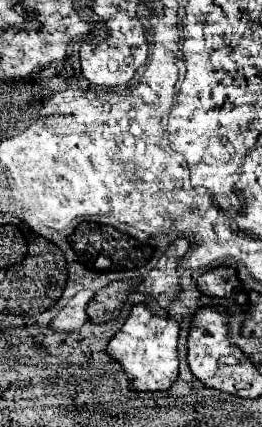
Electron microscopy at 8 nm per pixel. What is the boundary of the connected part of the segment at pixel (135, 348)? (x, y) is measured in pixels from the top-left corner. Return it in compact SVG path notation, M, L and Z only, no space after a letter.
M135 305L117 331L117 335L109 341L107 353L119 361L129 377L129 387L135 391L165 391L177 379L177 337L179 325L171 319L161 319L149 311L147 305Z

